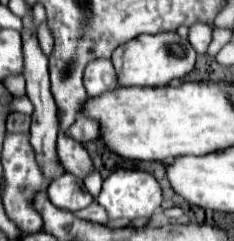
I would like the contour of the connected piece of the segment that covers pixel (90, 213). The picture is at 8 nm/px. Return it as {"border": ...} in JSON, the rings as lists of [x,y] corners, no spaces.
{"border":[[[94,201],[92,205],[88,205],[86,209],[80,209],[74,213],[78,219],[84,219],[84,221],[92,221],[92,223],[106,223],[108,217],[106,217],[106,211]]]}

